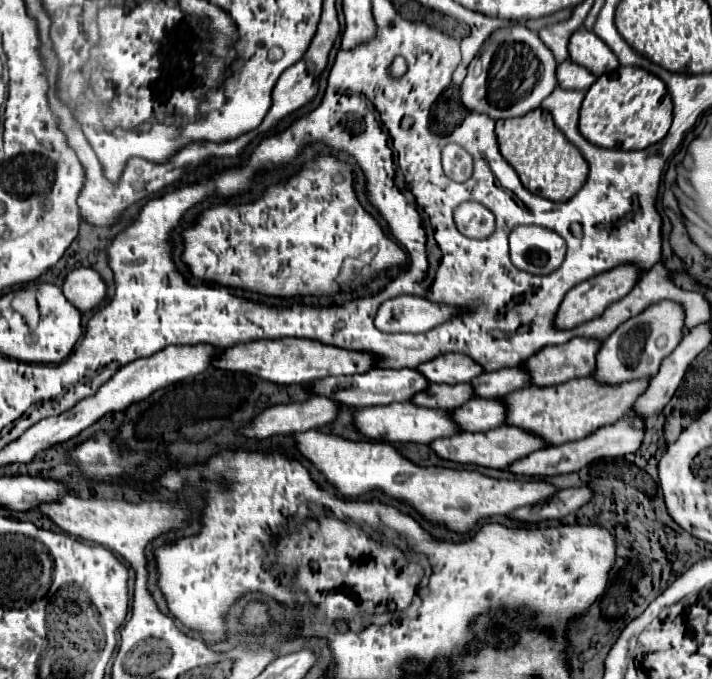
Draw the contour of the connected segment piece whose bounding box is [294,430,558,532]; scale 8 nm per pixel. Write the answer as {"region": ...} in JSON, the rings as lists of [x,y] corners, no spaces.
{"region":[[[318,430],[302,432],[294,438],[300,452],[324,472],[324,476],[340,490],[342,496],[350,498],[372,490],[382,490],[386,496],[412,504],[424,518],[444,522],[454,532],[468,532],[480,518],[510,514],[516,508],[538,504],[558,492],[558,488],[546,480],[500,480],[468,468],[420,466],[386,442],[348,440],[334,434],[328,436]]]}

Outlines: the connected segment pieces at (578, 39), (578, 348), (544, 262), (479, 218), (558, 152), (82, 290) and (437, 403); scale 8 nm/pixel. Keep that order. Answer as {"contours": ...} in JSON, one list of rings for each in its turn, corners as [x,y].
{"contours":[[[[580,28],[572,34],[568,44],[570,60],[588,68],[594,76],[602,76],[620,66],[616,54],[590,30]]],[[[572,338],[560,346],[546,346],[542,352],[530,356],[524,366],[530,366],[530,374],[534,374],[534,386],[554,386],[556,382],[568,382],[570,378],[594,374],[596,354],[600,346],[602,342],[598,342],[596,338]]],[[[518,226],[510,232],[510,258],[518,270],[530,274],[554,272],[566,254],[566,242],[548,228]]],[[[464,202],[456,208],[454,220],[458,230],[466,237],[485,239],[495,230],[495,216],[478,202]]],[[[536,108],[522,118],[496,122],[496,134],[500,154],[512,164],[524,188],[528,188],[532,194],[554,202],[566,202],[584,186],[588,176],[588,162],[582,158],[580,150],[556,128],[546,110]]],[[[76,268],[64,280],[64,296],[82,312],[90,312],[106,298],[106,284],[94,268]]],[[[432,384],[432,386],[428,386],[428,390],[424,390],[422,394],[416,394],[412,400],[418,406],[456,410],[456,408],[464,406],[468,400],[472,400],[474,396],[476,394],[474,394],[472,384],[454,384],[454,386]]]]}

